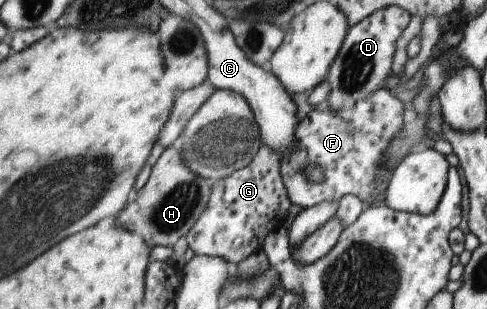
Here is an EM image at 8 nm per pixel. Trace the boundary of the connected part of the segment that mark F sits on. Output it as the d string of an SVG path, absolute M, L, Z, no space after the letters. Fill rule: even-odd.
M383 88L359 99L351 116L341 118L328 107L308 112L296 126L295 148L281 163L290 203L307 208L320 202L336 202L343 195L352 194L365 207L384 205L384 191L391 171L381 168L379 162L382 152L401 130L406 114L400 100ZM312 165L323 171L324 179L320 183L308 181L302 172Z

